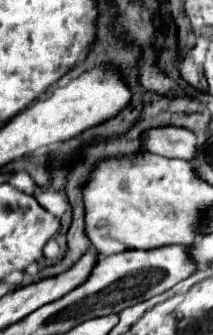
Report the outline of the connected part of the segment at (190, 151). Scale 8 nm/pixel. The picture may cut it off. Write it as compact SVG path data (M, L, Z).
M181 127L149 129L143 135L143 147L163 157L179 157L185 161L195 161L197 157L197 137Z

